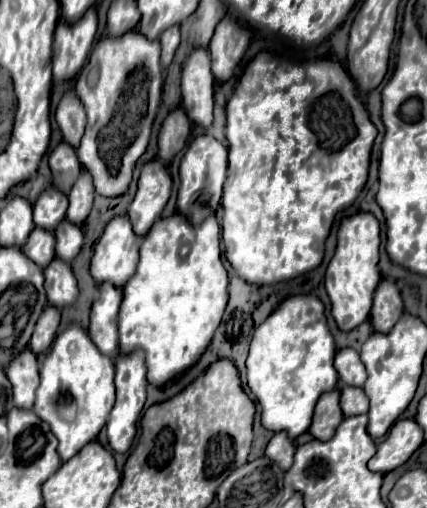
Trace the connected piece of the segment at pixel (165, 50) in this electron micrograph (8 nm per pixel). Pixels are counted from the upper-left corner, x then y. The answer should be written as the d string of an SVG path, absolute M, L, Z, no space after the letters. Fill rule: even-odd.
M171 25L171 29L163 31L161 39L161 65L169 67L169 63L173 61L175 49L179 45L179 25Z

